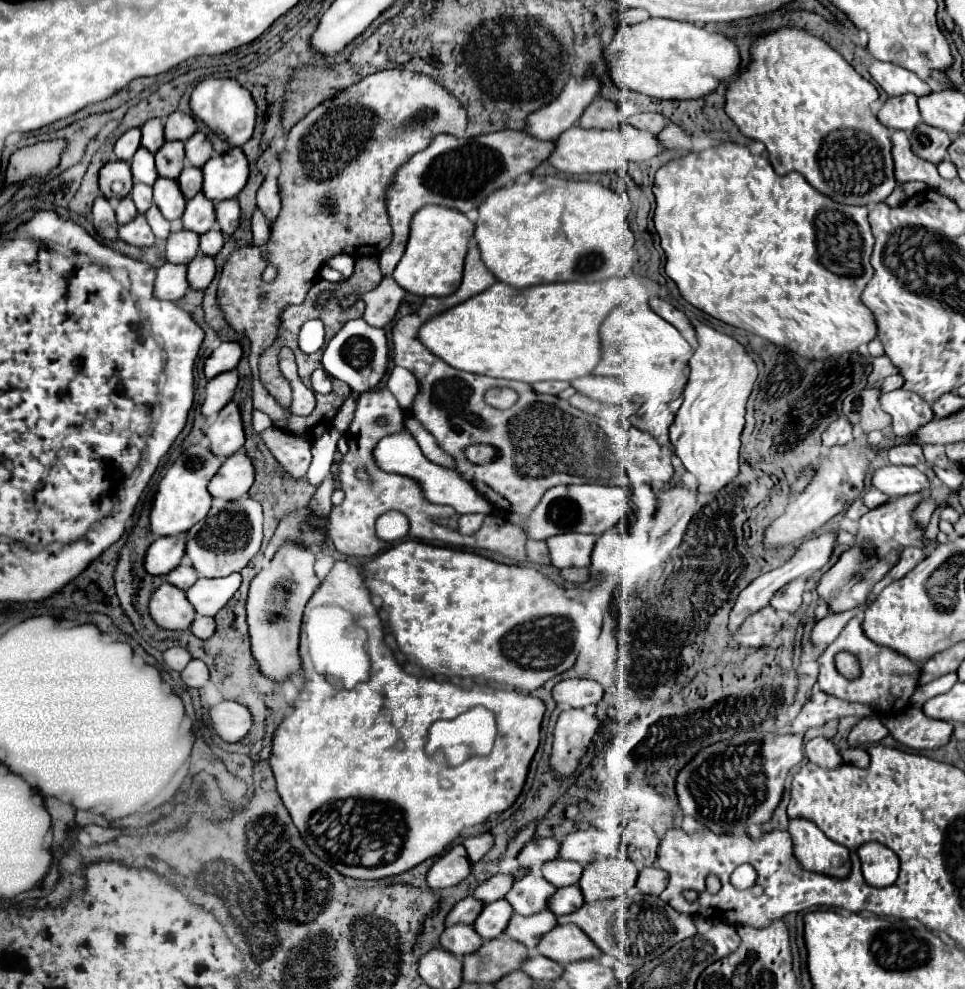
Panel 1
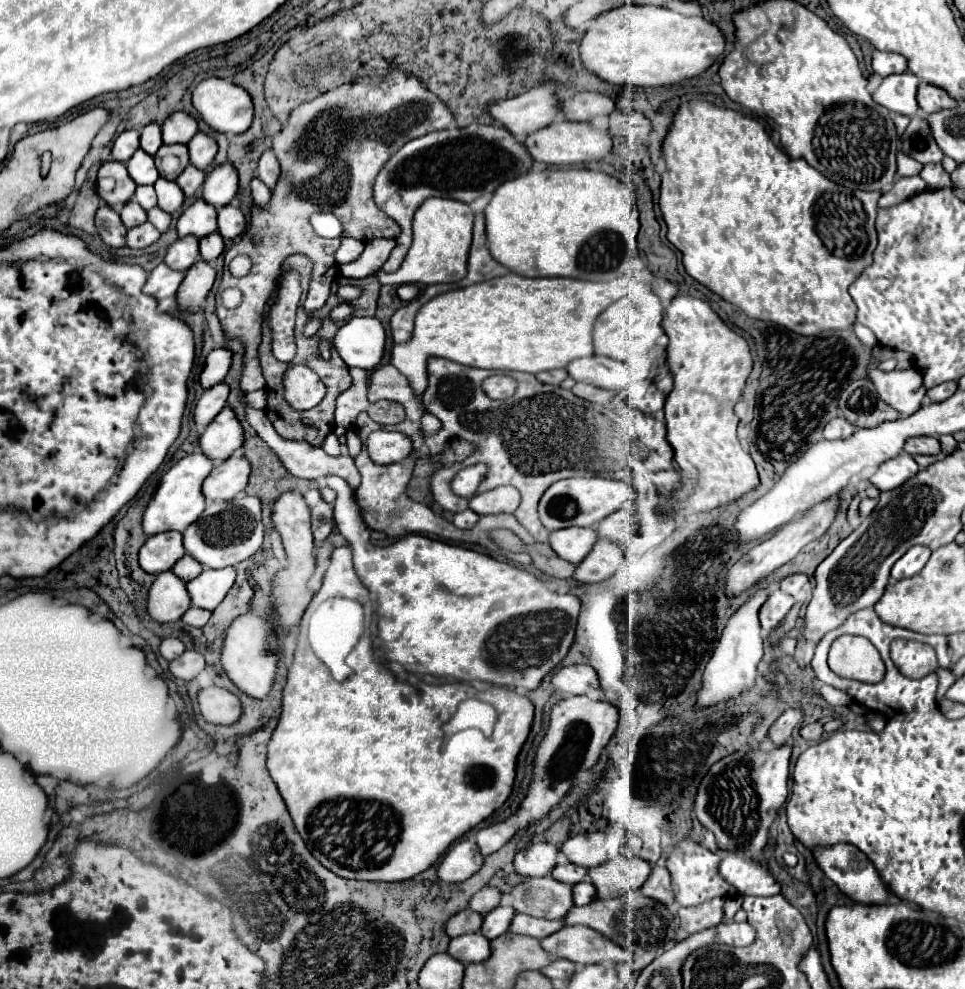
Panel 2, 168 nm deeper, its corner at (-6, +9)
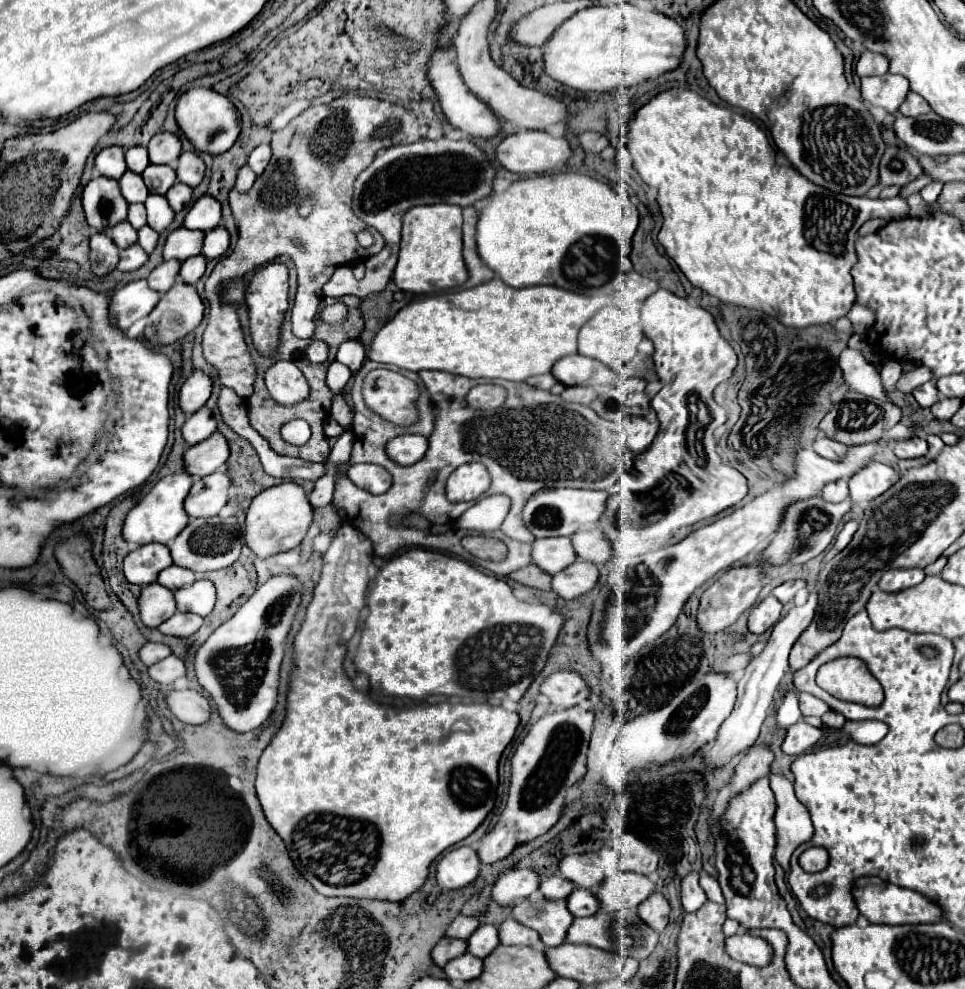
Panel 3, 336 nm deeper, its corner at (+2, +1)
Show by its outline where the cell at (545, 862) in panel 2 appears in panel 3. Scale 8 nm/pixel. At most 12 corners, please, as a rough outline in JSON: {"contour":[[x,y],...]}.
{"contour":[[511,868],[493,886],[493,900],[515,906],[539,890],[539,874]]}

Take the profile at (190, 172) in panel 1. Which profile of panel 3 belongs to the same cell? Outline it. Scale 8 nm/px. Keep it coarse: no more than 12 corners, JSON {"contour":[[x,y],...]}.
{"contour":[[177,182],[165,194],[175,212],[191,200],[187,184]]}

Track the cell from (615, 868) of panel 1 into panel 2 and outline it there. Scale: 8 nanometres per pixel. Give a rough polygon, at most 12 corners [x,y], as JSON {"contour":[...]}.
{"contour":[[641,858],[589,870],[599,898],[639,890],[651,874]]}

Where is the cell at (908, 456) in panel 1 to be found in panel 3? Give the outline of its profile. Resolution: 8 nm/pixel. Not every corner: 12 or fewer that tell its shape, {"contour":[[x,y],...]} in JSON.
{"contour":[[919,436],[895,442],[897,458],[919,458],[929,450]]}

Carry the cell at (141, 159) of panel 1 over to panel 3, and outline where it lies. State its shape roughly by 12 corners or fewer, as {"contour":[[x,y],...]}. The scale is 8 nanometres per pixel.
{"contour":[[131,170],[119,178],[127,202],[145,202],[149,196],[141,174]]}

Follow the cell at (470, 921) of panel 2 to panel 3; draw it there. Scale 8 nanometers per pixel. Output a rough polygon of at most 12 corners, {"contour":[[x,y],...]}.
{"contour":[[441,938],[433,948],[437,966],[467,952],[467,942],[459,938]]}

